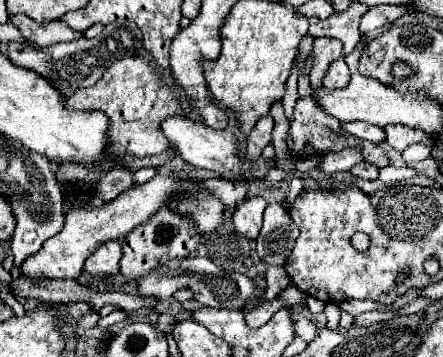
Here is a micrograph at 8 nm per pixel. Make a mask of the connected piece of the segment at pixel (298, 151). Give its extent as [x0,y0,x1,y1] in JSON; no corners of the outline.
[287,97,389,167]

